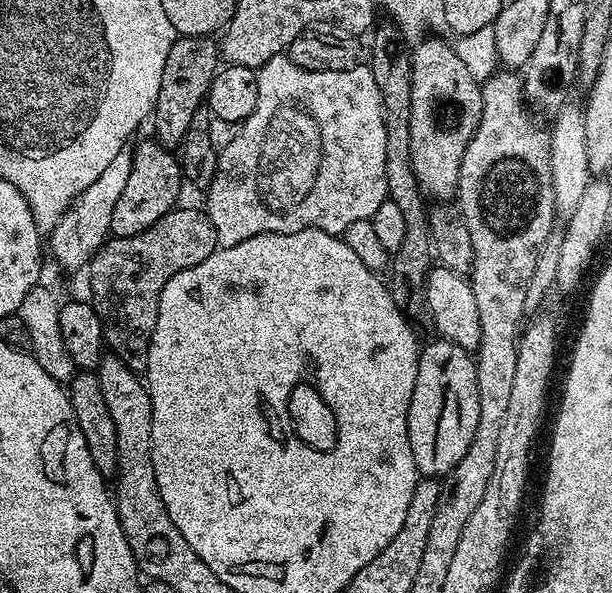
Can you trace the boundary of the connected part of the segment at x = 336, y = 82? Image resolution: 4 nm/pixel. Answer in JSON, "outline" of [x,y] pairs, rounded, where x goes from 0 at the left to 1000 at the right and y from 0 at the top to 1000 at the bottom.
{"outline":[[[471,91],[443,98],[428,115],[418,116],[423,138],[423,167],[417,170],[417,185],[395,202],[387,223],[374,236],[374,245],[359,251],[355,266],[355,285],[345,314],[333,325],[332,356],[342,366],[345,381],[351,381],[356,418],[376,418],[404,401],[417,401],[423,395],[454,391],[475,395],[503,384],[520,384],[542,398],[557,398],[574,374],[608,371],[613,354],[626,347],[636,322],[632,320],[632,212],[626,185],[626,159],[619,159],[619,143],[613,138],[613,125],[600,111],[582,111],[559,121],[516,121],[484,110]]]}

